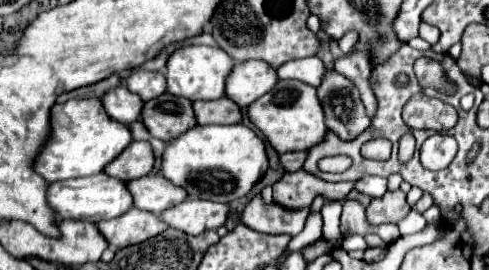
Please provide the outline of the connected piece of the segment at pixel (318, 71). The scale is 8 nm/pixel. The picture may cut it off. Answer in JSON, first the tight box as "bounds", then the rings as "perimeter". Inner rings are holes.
{"bounds":[276,57,324,87],"perimeter":[[[304,57],[298,61],[286,61],[276,69],[280,79],[300,79],[312,87],[318,87],[324,75],[324,63],[318,57]]]}

